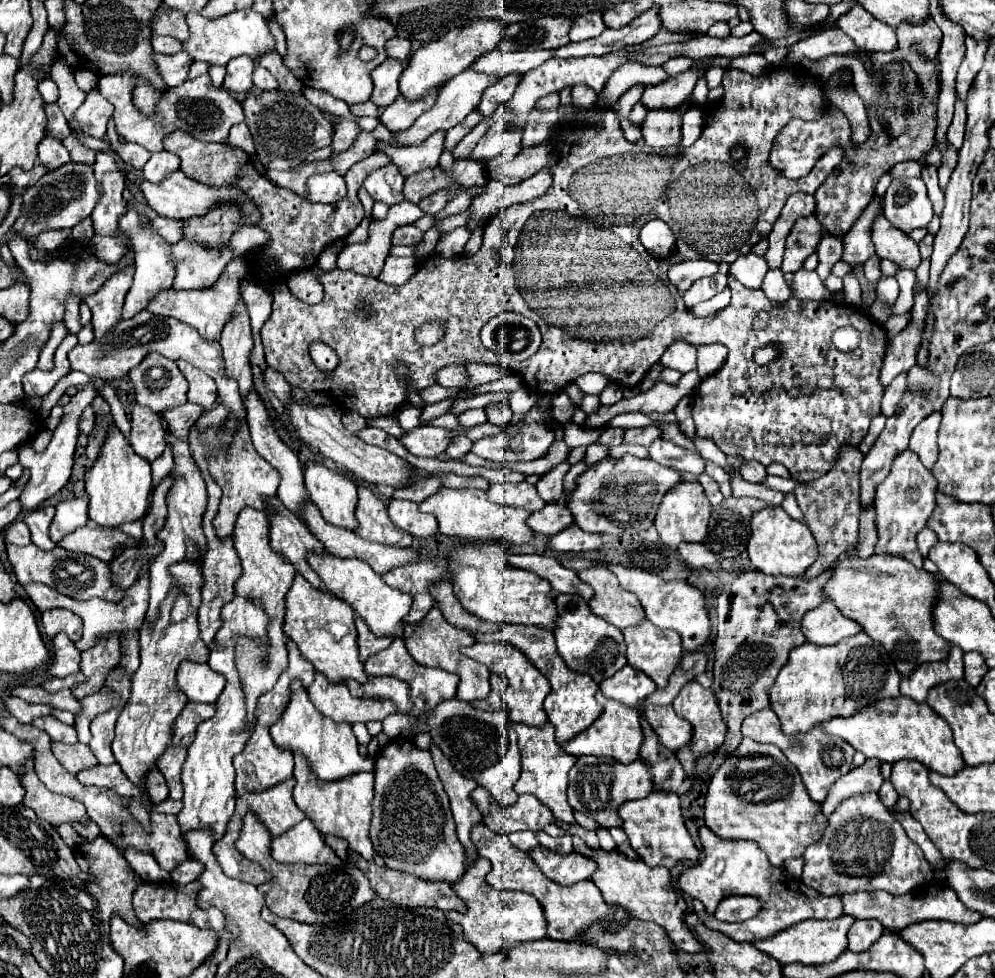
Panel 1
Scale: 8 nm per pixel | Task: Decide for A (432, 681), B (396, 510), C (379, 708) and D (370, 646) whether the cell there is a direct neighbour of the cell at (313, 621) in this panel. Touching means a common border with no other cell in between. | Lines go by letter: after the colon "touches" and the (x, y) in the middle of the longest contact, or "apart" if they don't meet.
A: touches (365, 670)
B: apart
C: touches (329, 680)
D: touches (356, 640)

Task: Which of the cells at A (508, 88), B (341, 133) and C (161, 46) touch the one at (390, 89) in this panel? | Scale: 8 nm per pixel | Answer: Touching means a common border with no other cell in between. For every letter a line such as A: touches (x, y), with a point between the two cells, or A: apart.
A: apart
B: apart
C: apart

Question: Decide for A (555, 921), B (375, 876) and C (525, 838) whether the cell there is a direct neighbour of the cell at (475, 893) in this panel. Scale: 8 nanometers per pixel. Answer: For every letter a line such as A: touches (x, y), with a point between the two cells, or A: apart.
A: touches (515, 890)
B: touches (460, 900)
C: apart

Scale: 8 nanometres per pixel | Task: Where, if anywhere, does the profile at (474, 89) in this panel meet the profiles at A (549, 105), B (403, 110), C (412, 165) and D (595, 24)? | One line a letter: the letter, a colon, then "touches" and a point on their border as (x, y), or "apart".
A: apart
B: touches (419, 116)
C: touches (422, 141)
D: apart

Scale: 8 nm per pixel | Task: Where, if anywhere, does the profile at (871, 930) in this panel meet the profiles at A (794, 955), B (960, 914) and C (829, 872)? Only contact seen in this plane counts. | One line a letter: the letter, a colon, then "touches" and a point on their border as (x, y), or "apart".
A: touches (847, 932)
B: touches (874, 920)
C: apart

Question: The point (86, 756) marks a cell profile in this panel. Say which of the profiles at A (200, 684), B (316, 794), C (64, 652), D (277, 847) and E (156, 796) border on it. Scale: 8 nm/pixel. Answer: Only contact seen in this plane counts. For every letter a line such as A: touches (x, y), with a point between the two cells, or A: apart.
A: apart
B: apart
C: apart
D: apart
E: apart

